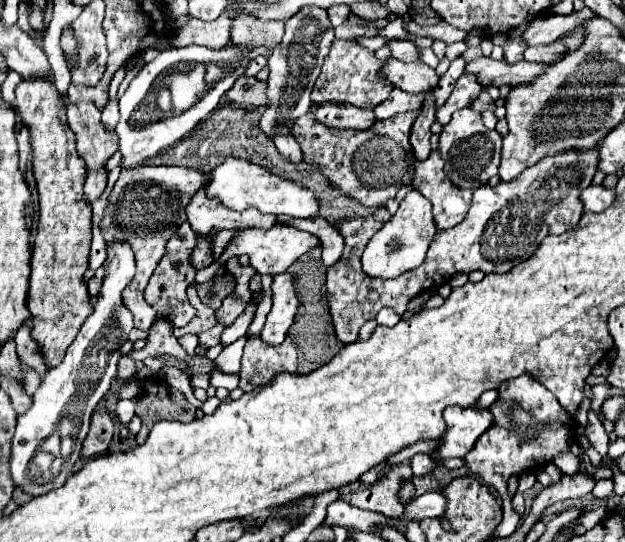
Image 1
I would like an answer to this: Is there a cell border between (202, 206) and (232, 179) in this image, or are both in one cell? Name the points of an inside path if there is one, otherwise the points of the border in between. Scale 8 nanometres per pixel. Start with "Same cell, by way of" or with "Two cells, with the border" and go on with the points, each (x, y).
Two cells, with the border (205, 188), (205, 194), (209, 198), (220, 198), (220, 201), (230, 209), (244, 211), (244, 209), (255, 207), (262, 213), (277, 216)

